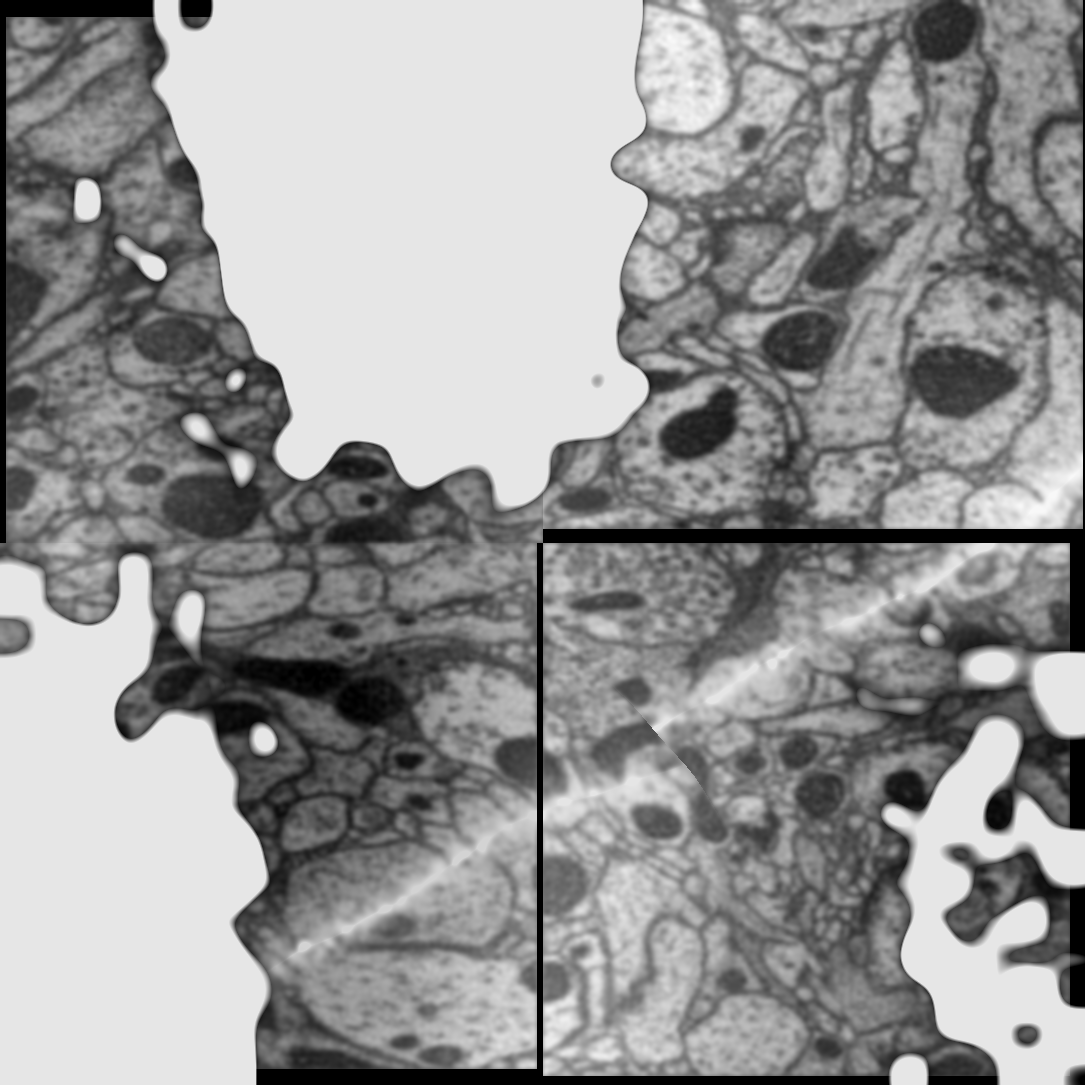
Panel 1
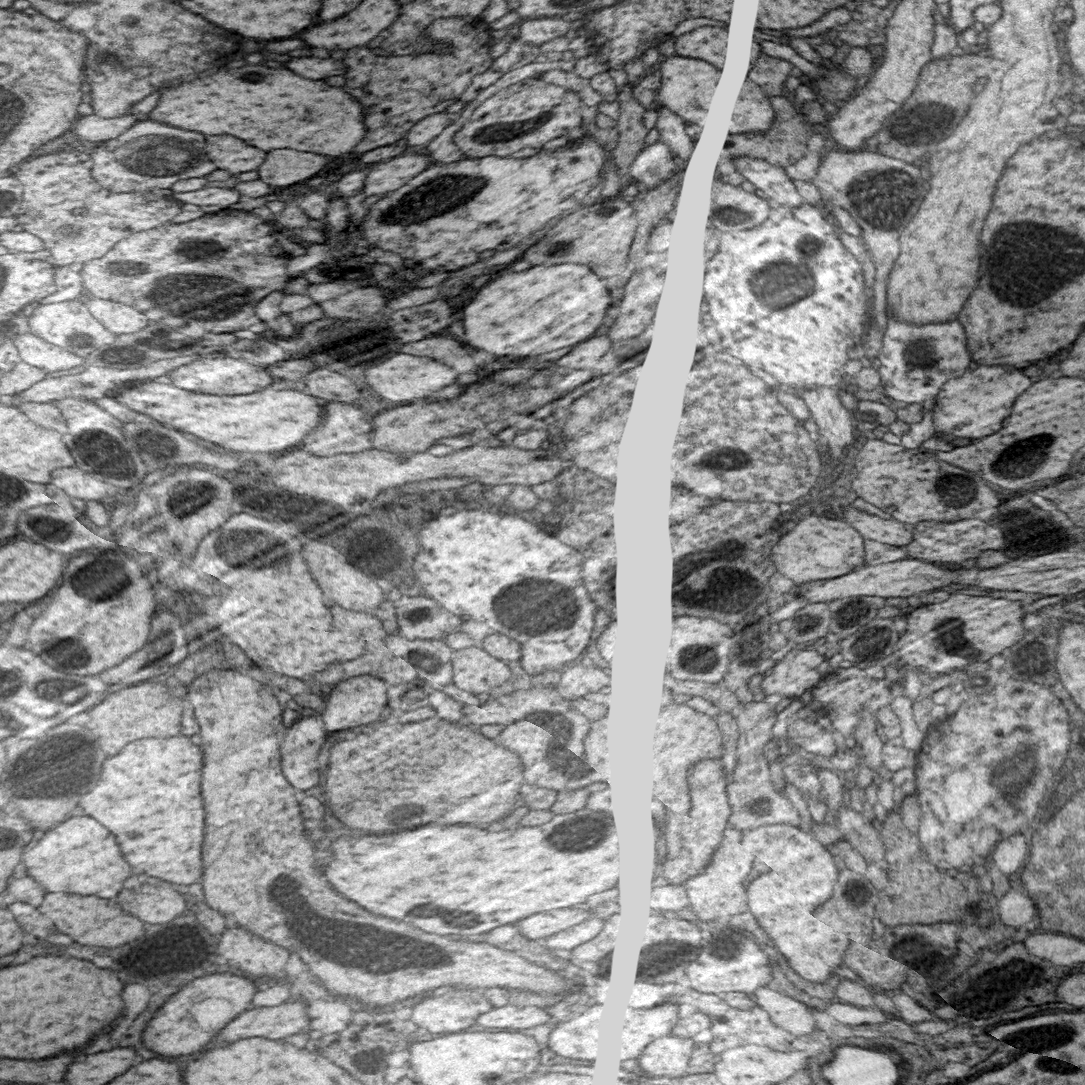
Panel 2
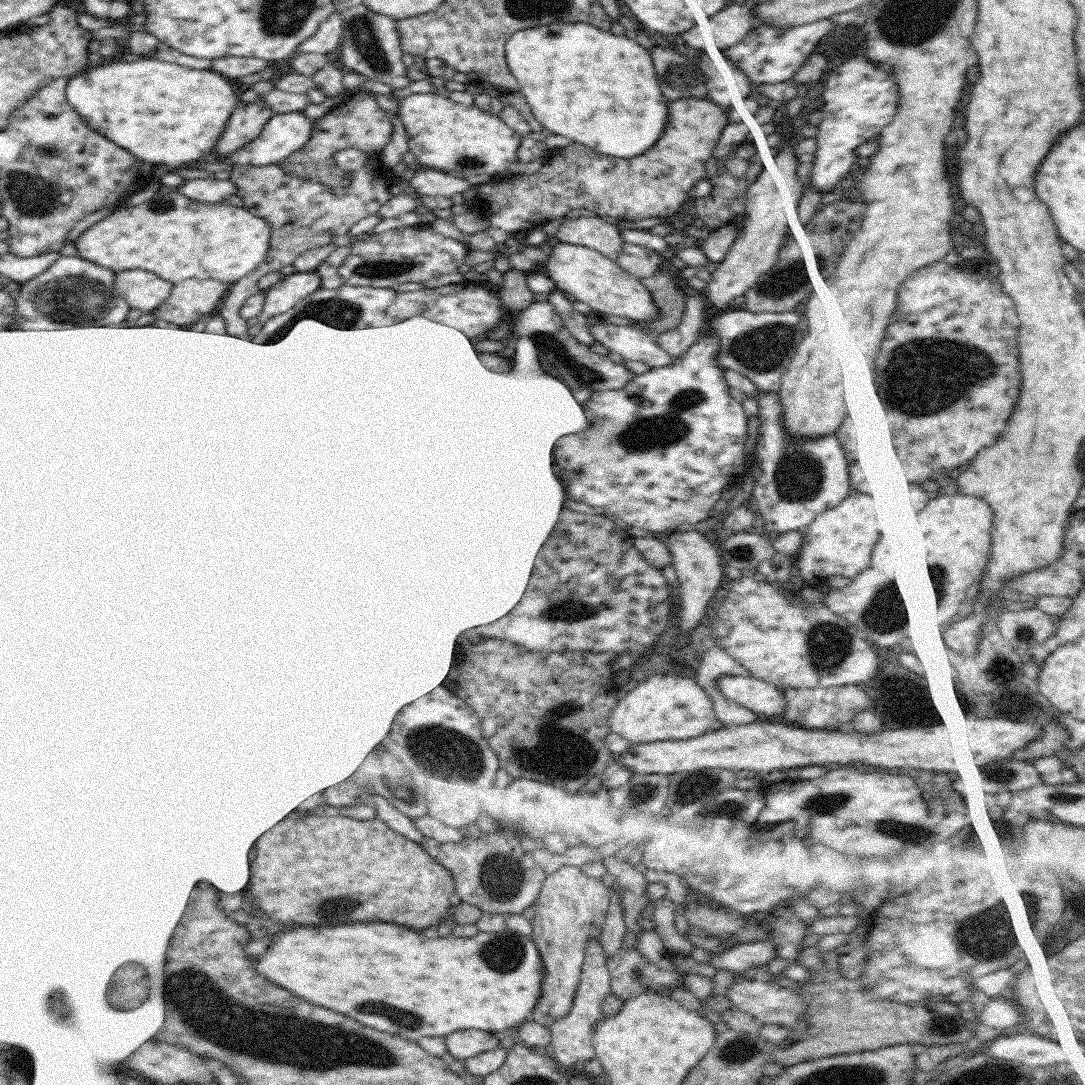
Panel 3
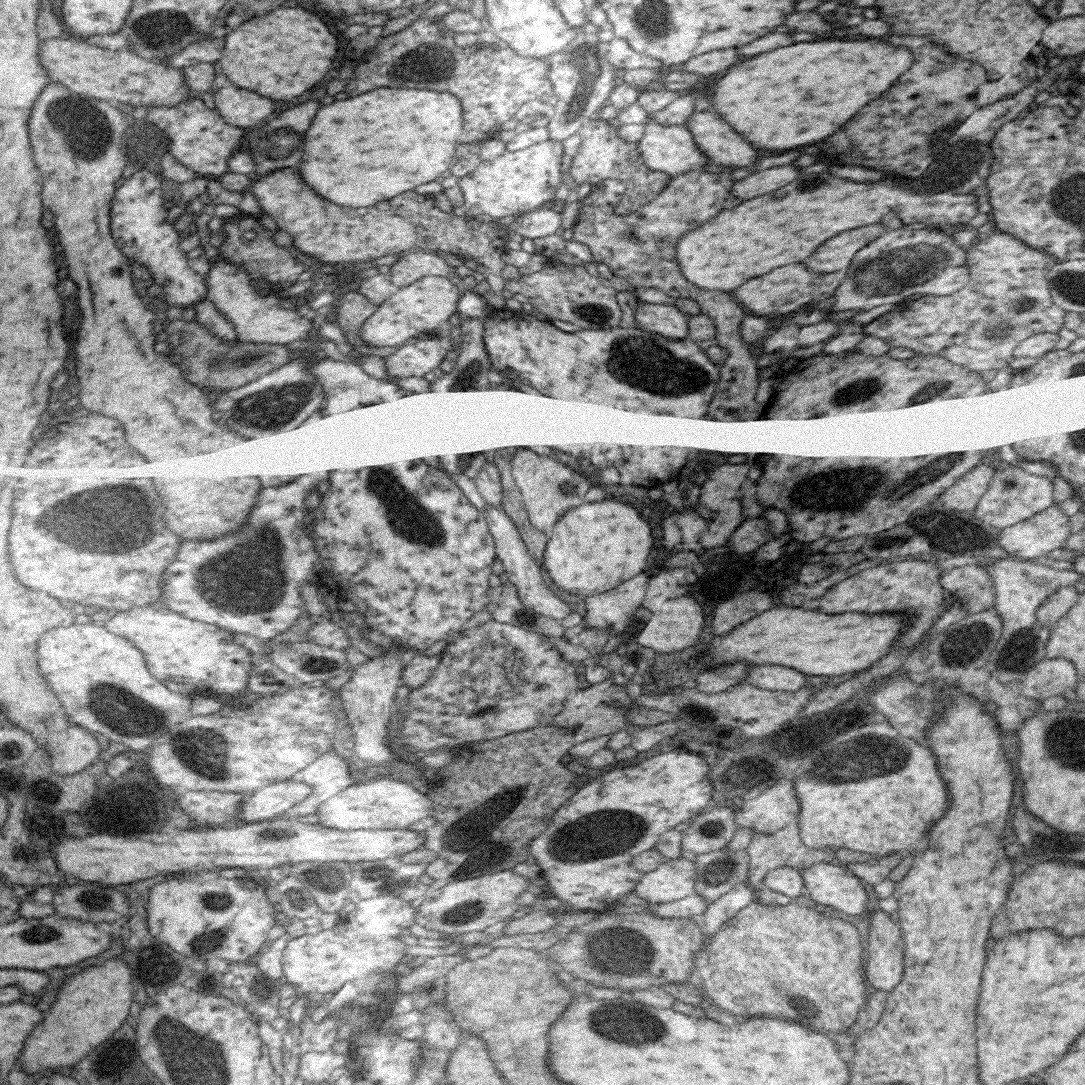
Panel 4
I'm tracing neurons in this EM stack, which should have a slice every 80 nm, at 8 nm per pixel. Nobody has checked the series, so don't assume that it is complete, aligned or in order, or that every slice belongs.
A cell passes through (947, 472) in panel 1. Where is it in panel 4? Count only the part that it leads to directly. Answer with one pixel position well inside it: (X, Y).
(181, 651)

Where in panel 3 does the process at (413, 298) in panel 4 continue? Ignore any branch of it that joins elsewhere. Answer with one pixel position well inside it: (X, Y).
(598, 281)

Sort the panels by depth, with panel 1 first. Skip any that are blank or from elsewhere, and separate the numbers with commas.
1, 2, 3, 4

